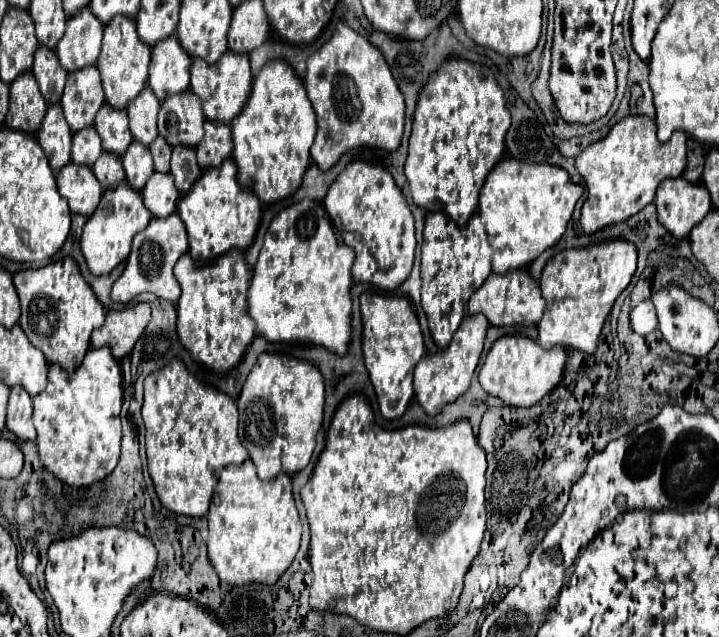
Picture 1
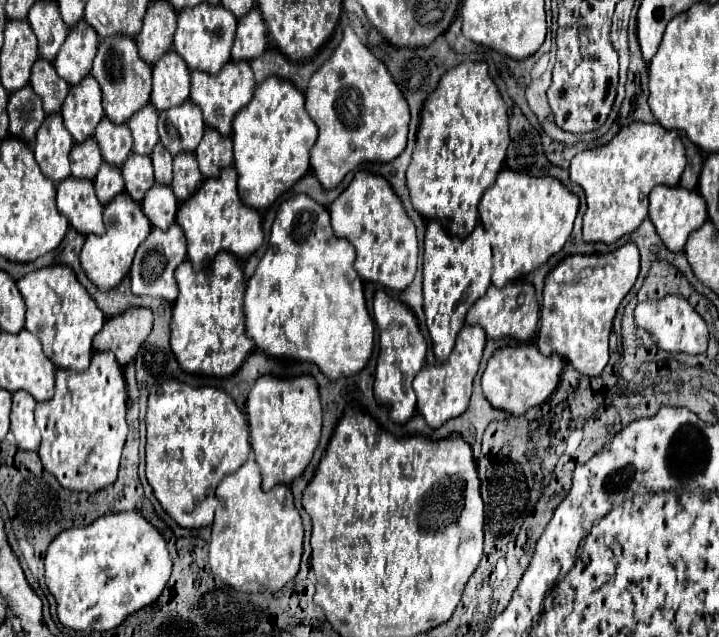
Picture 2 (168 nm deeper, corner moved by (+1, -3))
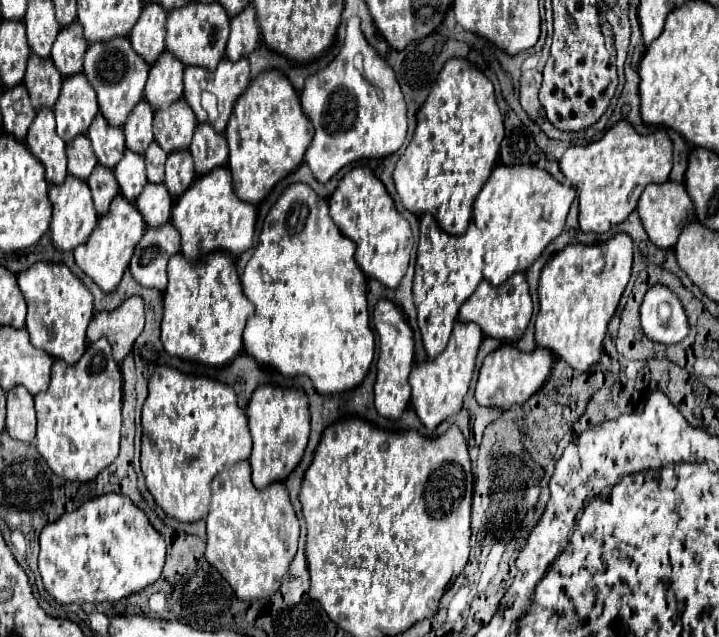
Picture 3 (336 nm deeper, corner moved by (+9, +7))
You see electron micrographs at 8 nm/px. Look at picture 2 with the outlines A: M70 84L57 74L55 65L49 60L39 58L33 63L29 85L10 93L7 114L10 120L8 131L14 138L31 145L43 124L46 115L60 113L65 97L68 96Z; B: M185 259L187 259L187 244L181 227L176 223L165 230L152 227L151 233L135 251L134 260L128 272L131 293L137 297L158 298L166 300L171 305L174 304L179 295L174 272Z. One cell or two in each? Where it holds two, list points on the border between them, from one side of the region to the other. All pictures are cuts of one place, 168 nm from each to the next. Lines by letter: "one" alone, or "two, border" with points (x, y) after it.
A: two, border (29, 84), (40, 99), (42, 109), (46, 114)
B: one

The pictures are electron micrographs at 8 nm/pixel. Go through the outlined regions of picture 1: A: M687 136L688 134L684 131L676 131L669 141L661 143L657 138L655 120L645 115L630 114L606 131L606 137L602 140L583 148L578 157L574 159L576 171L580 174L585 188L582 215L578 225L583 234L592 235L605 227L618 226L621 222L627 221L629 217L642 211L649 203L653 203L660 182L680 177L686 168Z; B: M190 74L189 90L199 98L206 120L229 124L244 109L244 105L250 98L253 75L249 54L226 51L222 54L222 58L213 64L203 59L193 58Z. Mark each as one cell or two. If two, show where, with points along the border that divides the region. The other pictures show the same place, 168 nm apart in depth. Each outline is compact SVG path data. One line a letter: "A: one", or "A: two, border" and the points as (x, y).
A: one
B: one

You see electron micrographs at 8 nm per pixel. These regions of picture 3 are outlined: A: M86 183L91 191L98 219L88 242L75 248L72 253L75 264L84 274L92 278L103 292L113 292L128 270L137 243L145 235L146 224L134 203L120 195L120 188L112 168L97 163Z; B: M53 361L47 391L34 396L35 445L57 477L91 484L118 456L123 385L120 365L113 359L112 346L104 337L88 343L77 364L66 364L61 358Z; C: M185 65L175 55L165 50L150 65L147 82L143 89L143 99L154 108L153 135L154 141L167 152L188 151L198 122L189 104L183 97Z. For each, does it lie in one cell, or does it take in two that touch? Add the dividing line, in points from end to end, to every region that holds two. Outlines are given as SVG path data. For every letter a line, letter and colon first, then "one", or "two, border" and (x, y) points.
A: two, border (119, 195), (110, 202), (107, 211), (98, 216)
B: one
C: two, border (182, 97), (168, 105), (155, 111)

